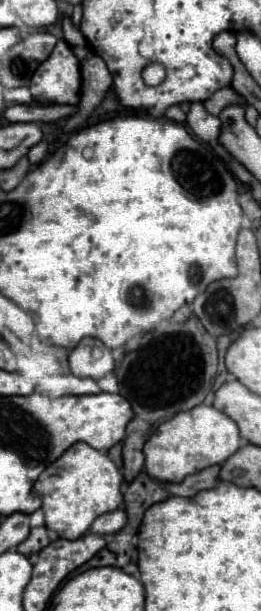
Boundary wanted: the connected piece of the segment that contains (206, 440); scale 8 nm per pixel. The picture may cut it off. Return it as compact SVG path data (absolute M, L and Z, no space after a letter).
M198 405L190 411L174 415L162 423L144 445L144 471L166 483L180 483L186 475L224 463L230 455L240 449L240 431L234 419L216 411L210 405Z

